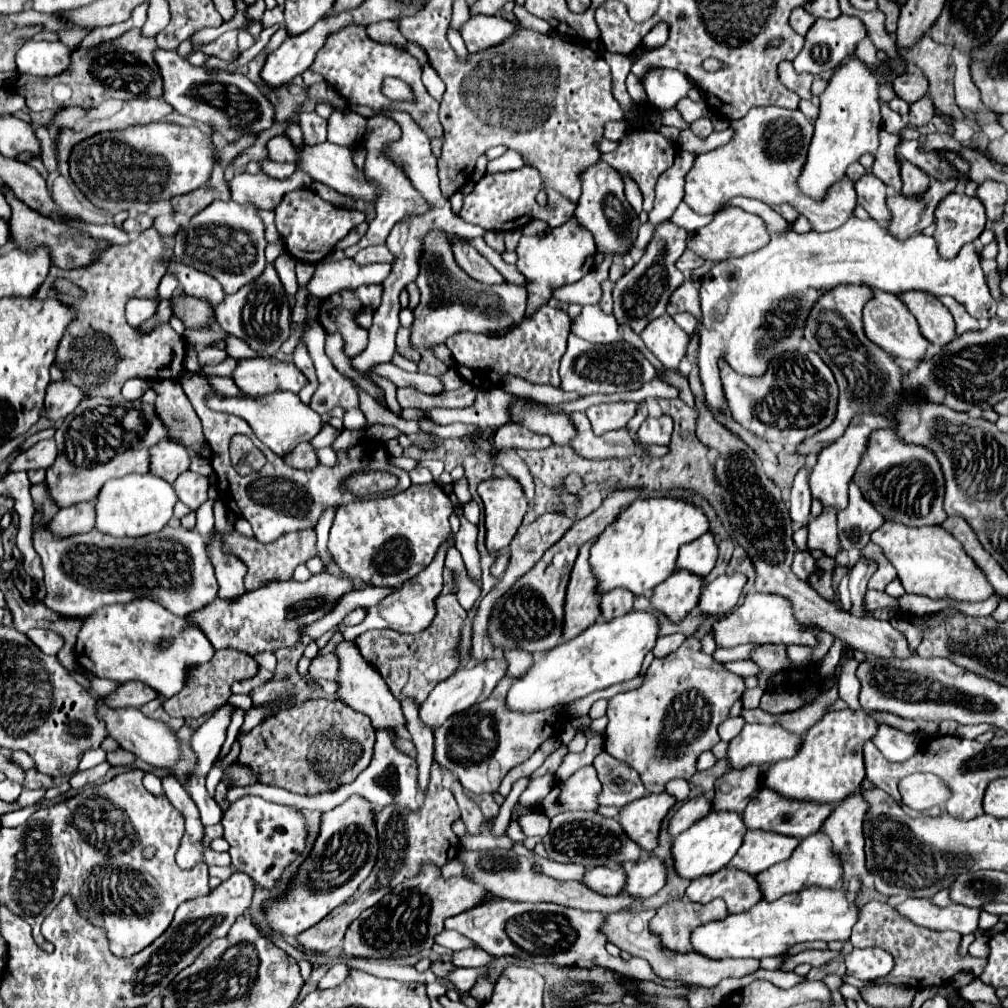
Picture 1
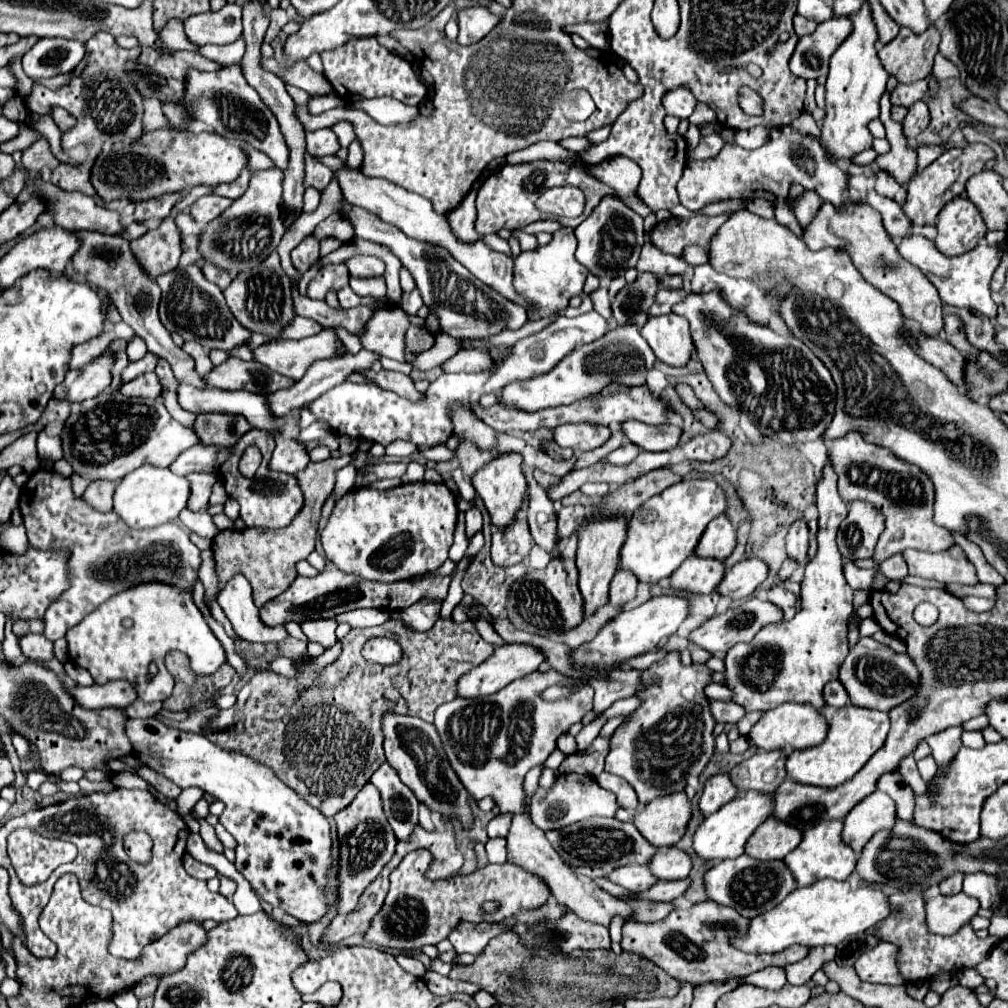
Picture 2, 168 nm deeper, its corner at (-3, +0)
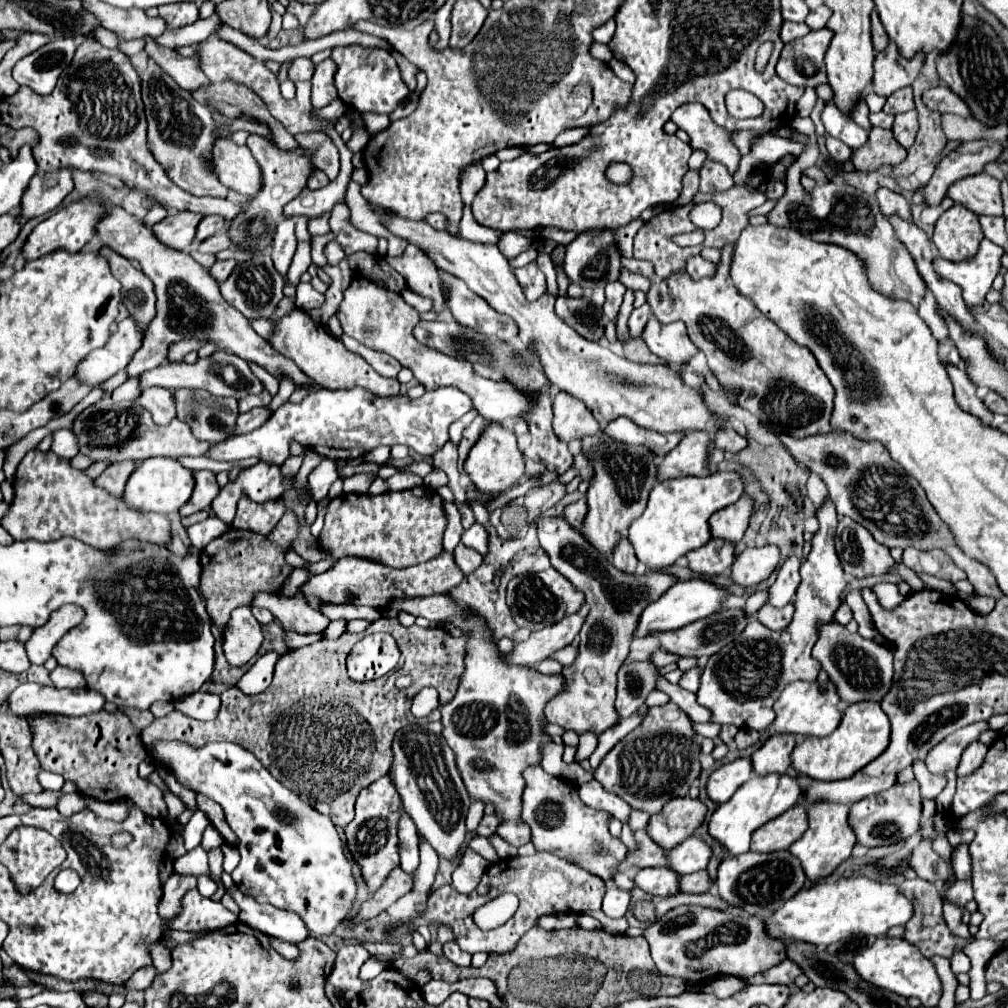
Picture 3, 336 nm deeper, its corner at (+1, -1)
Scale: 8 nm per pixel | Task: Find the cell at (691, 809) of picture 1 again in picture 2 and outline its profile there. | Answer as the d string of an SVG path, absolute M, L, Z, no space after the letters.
M728 775L710 777L704 785L704 793L698 801L698 809L700 809L702 817L708 817L714 811L718 811L722 805L732 801L736 797L736 793L738 791L732 787L732 781L730 781Z

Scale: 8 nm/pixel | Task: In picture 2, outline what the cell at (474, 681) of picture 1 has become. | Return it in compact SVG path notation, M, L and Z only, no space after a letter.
M502 645L482 665L470 669L468 673L464 673L458 679L458 697L460 699L474 699L474 697L480 697L480 695L498 693L500 689L504 689L514 679L520 679L528 673L534 673L542 661L544 661L542 653L536 651L530 645Z

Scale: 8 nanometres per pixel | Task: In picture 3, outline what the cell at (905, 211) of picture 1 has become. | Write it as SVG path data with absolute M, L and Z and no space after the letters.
M970 140L962 142L936 166L928 186L924 186L922 198L928 206L938 206L946 196L946 190L966 176L980 174L988 162L1000 158L1004 150L1002 142L994 140Z

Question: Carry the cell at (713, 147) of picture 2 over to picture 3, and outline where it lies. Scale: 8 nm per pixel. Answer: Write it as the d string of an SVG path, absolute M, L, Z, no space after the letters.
M706 160L700 170L700 192L726 192L734 186L730 174L726 174L724 166Z

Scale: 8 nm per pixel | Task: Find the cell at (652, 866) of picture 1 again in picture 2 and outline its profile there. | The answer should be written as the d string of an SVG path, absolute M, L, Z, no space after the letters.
M666 847L660 849L648 863L648 869L658 881L674 881L674 879L686 879L688 871L692 867L692 859L676 849L676 847Z

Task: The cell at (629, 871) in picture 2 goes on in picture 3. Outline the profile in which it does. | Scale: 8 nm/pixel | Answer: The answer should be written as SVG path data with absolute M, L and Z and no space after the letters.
M668 866L662 868L642 868L636 874L636 886L648 894L670 896L680 890L680 874Z

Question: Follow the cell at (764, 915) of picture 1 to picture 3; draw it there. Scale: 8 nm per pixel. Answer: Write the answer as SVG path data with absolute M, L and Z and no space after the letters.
M852 876L852 878L840 878L836 882L820 882L810 888L802 888L794 898L784 902L780 910L770 914L766 918L768 934L782 940L802 940L818 946L830 946L842 938L850 938L856 934L872 934L872 936L884 936L892 926L906 924L914 914L912 902L900 894L896 884L890 882L878 882L864 876Z

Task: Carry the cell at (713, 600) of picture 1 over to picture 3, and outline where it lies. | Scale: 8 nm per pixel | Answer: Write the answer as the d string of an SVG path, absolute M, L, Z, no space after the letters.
M766 544L756 548L746 548L736 556L732 564L732 580L740 586L754 586L766 580L780 564L780 548Z

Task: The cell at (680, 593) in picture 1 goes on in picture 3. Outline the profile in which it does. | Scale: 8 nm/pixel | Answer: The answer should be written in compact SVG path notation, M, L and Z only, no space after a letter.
M712 538L706 542L706 546L700 546L698 550L692 550L686 554L690 560L690 568L702 576L716 576L726 572L736 558L736 544Z

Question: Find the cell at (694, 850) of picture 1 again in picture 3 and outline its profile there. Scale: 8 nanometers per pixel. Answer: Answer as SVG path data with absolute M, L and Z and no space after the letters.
M766 774L766 776L752 776L748 782L744 782L734 796L720 804L718 810L712 814L710 824L708 824L708 832L712 838L716 838L718 842L722 842L732 856L736 854L744 854L750 848L750 840L752 832L756 828L760 828L762 824L766 824L768 820L780 816L782 812L790 810L792 806L796 806L796 802L802 798L802 786L796 782L796 778L792 778L790 774Z

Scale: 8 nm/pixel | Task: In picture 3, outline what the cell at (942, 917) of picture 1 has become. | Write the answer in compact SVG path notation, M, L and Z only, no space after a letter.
M956 880L948 890L948 898L964 908L964 902L972 898L972 880Z

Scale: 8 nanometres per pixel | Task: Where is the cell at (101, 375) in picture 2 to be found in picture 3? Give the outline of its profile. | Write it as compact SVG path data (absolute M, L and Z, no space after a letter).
M128 316L126 320L118 322L118 330L110 336L104 348L90 352L90 356L78 366L76 376L92 386L102 384L118 370L128 366L134 352L142 346L142 340L142 330L136 326L134 318Z

